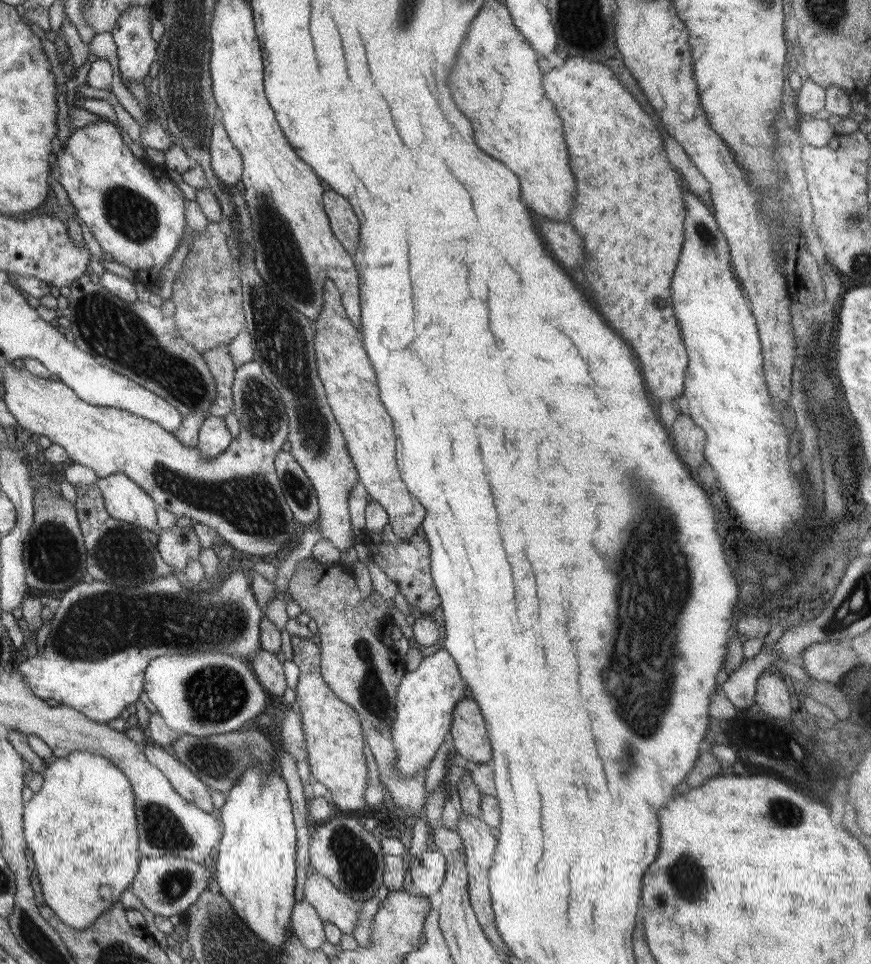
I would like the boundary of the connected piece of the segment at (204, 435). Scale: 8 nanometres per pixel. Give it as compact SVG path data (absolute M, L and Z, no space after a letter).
M207 415L199 427L198 443L195 447L202 456L201 459L211 458L222 453L231 439L222 417Z

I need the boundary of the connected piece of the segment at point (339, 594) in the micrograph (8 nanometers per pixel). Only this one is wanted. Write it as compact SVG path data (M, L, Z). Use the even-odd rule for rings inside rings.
M318 563L317 566L302 568L291 574L287 581L286 594L299 605L301 612L314 620L320 643L320 675L329 690L341 701L352 708L361 718L365 718L373 730L381 736L390 736L395 718L396 690L405 673L401 658L389 647L380 643L381 630L377 625L391 624L387 610L391 610L391 600L383 600L374 590L370 596L363 596L355 586L349 565L338 563Z

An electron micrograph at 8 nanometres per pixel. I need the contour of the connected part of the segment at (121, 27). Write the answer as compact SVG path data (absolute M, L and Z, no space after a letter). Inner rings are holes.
M131 6L115 20L115 26L111 30L111 37L117 46L116 56L119 59L119 72L121 82L131 84L137 80L143 80L149 72L149 66L156 60L155 42L151 39L149 32L149 14L143 6Z

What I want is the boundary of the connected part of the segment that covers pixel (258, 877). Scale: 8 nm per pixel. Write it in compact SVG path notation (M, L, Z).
M250 766L240 776L240 781L236 782L235 786L231 787L226 794L224 805L220 810L220 818L222 827L222 835L218 842L218 852L215 861L215 880L219 886L218 893L228 902L228 905L232 908L232 912L239 917L242 922L257 938L264 944L268 944L271 948L284 948L284 944L288 942L288 933L290 932L288 926L290 921L290 914L292 906L294 905L294 888L296 883L296 830L292 821L292 810L290 800L288 797L286 784L282 781L274 770L262 770L260 766Z

